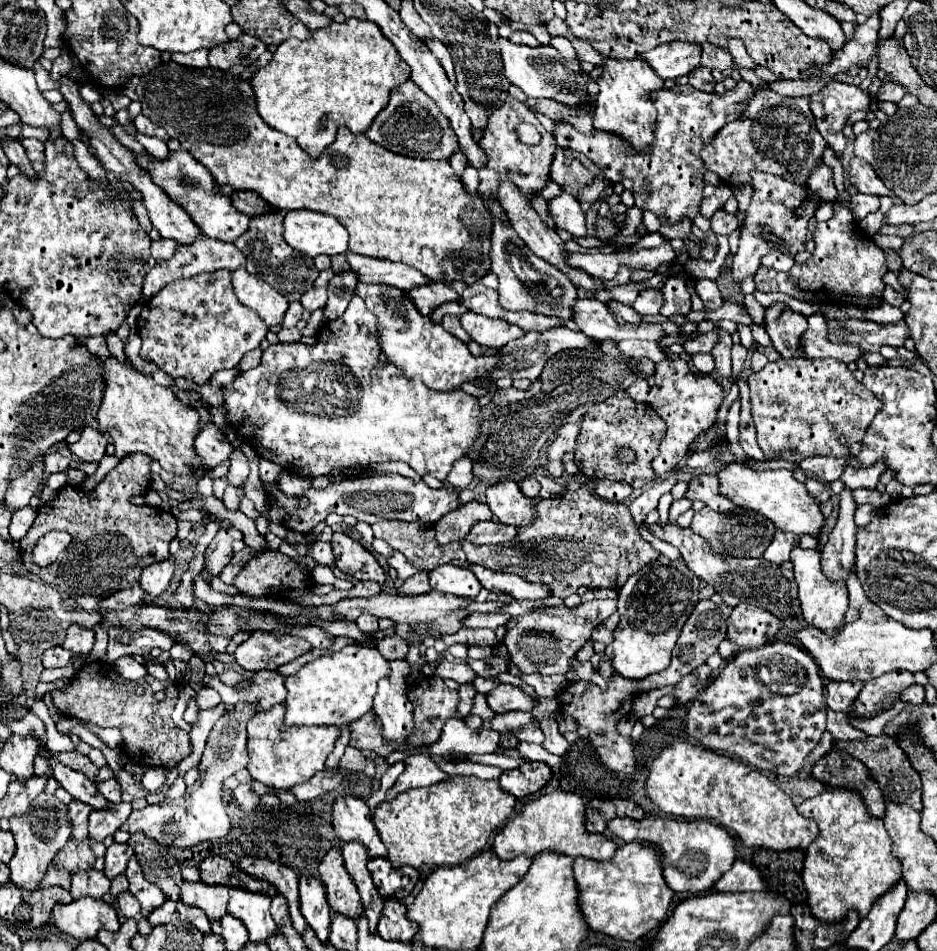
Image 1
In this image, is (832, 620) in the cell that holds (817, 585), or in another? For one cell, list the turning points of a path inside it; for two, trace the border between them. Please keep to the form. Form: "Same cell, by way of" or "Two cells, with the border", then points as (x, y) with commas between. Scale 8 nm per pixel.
Same cell, by way of (823, 605)

